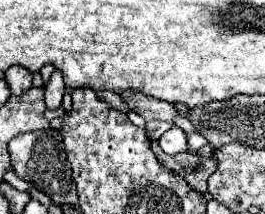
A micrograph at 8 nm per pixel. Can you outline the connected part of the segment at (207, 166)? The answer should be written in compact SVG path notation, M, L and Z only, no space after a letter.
M153 142L153 144L151 144L151 150L155 152L157 160L159 160L165 168L173 170L175 174L185 176L187 184L189 184L193 190L201 194L207 192L208 178L215 172L215 166L217 166L215 156L195 156L195 154L189 154L189 152L187 152L187 154L179 154L179 156L169 156L169 154L165 154L165 152L161 150L159 142Z

